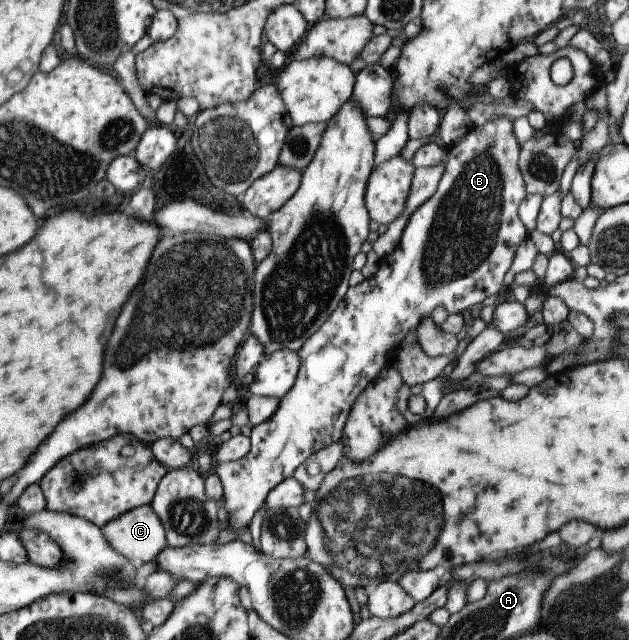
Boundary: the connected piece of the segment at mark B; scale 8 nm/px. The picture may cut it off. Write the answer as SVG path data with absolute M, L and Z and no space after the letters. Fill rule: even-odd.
M497 117L494 120L483 124L483 126L473 127L459 143L456 143L449 148L449 154L446 160L446 170L442 175L436 192L409 216L403 234L401 234L399 238L397 248L395 248L387 258L383 258L380 261L378 272L373 277L364 279L361 283L350 286L347 289L345 296L343 296L341 302L339 302L339 306L337 306L329 315L329 318L323 323L323 326L316 329L316 331L308 337L307 342L298 350L300 367L295 384L293 385L293 388L280 399L275 414L273 414L269 420L252 427L251 436L249 436L249 452L241 458L241 460L236 460L235 462L224 462L223 464L216 462L214 472L219 476L219 480L221 480L222 496L225 498L225 507L222 510L222 514L223 517L229 521L231 529L248 529L248 525L251 523L255 512L257 512L257 510L266 502L267 496L278 484L281 484L286 478L293 477L295 470L299 468L299 464L303 464L306 458L309 458L309 456L315 454L315 452L319 452L319 450L323 448L327 448L327 446L333 444L335 440L341 438L345 423L347 422L347 416L349 416L351 407L355 404L355 400L357 400L359 394L367 388L367 384L381 375L382 369L387 369L395 363L395 353L401 346L401 342L405 340L405 336L407 336L411 330L417 330L417 327L423 322L423 319L432 315L435 308L443 306L448 311L448 314L462 313L464 310L482 304L485 298L496 296L504 289L504 276L509 271L509 268L511 268L517 248L521 245L523 240L529 238L529 233L518 216L518 207L527 196L523 176L519 171L518 166L519 154L520 145L518 144L513 131L513 122L504 117Z

